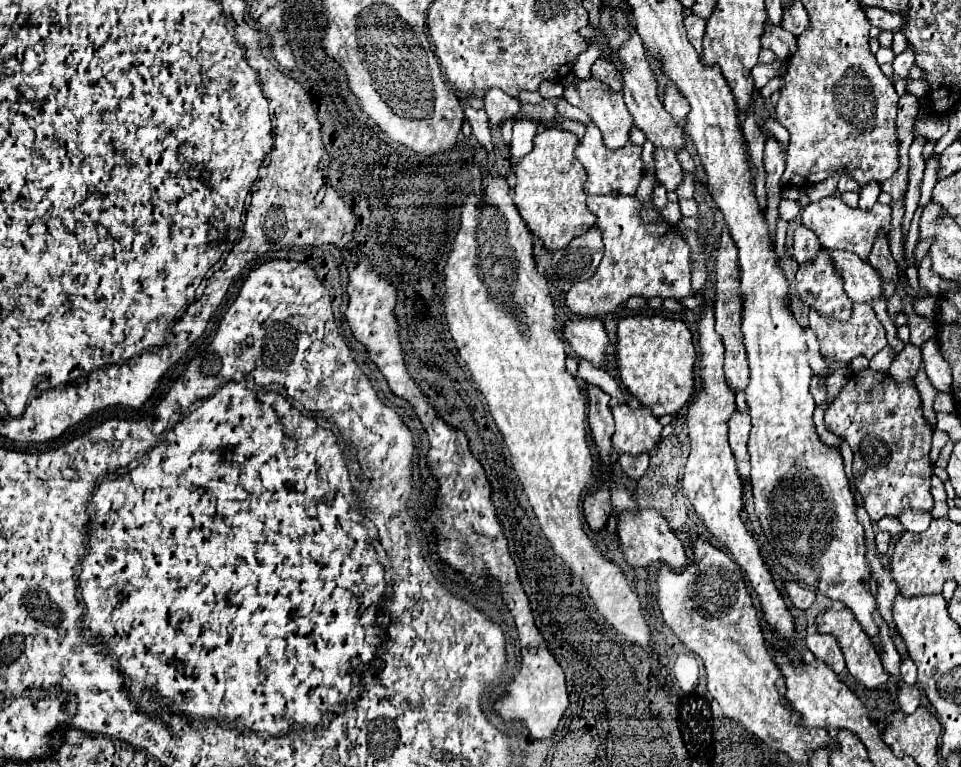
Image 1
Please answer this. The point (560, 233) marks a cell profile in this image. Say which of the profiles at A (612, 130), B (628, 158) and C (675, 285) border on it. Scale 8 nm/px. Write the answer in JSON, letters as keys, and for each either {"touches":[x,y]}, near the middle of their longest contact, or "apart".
{"A":"apart","B":{"touches":[583,167]},"C":{"touches":[591,210]}}

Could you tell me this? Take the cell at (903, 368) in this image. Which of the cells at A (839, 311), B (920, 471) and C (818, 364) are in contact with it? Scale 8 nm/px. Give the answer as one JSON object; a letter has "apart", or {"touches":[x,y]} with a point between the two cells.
{"A":"apart","B":{"touches":[896,379]},"C":"apart"}

